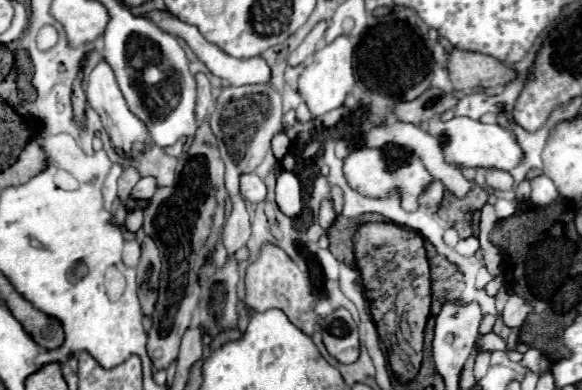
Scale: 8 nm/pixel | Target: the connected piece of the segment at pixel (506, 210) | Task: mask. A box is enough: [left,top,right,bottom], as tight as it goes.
[494,199,516,219]

